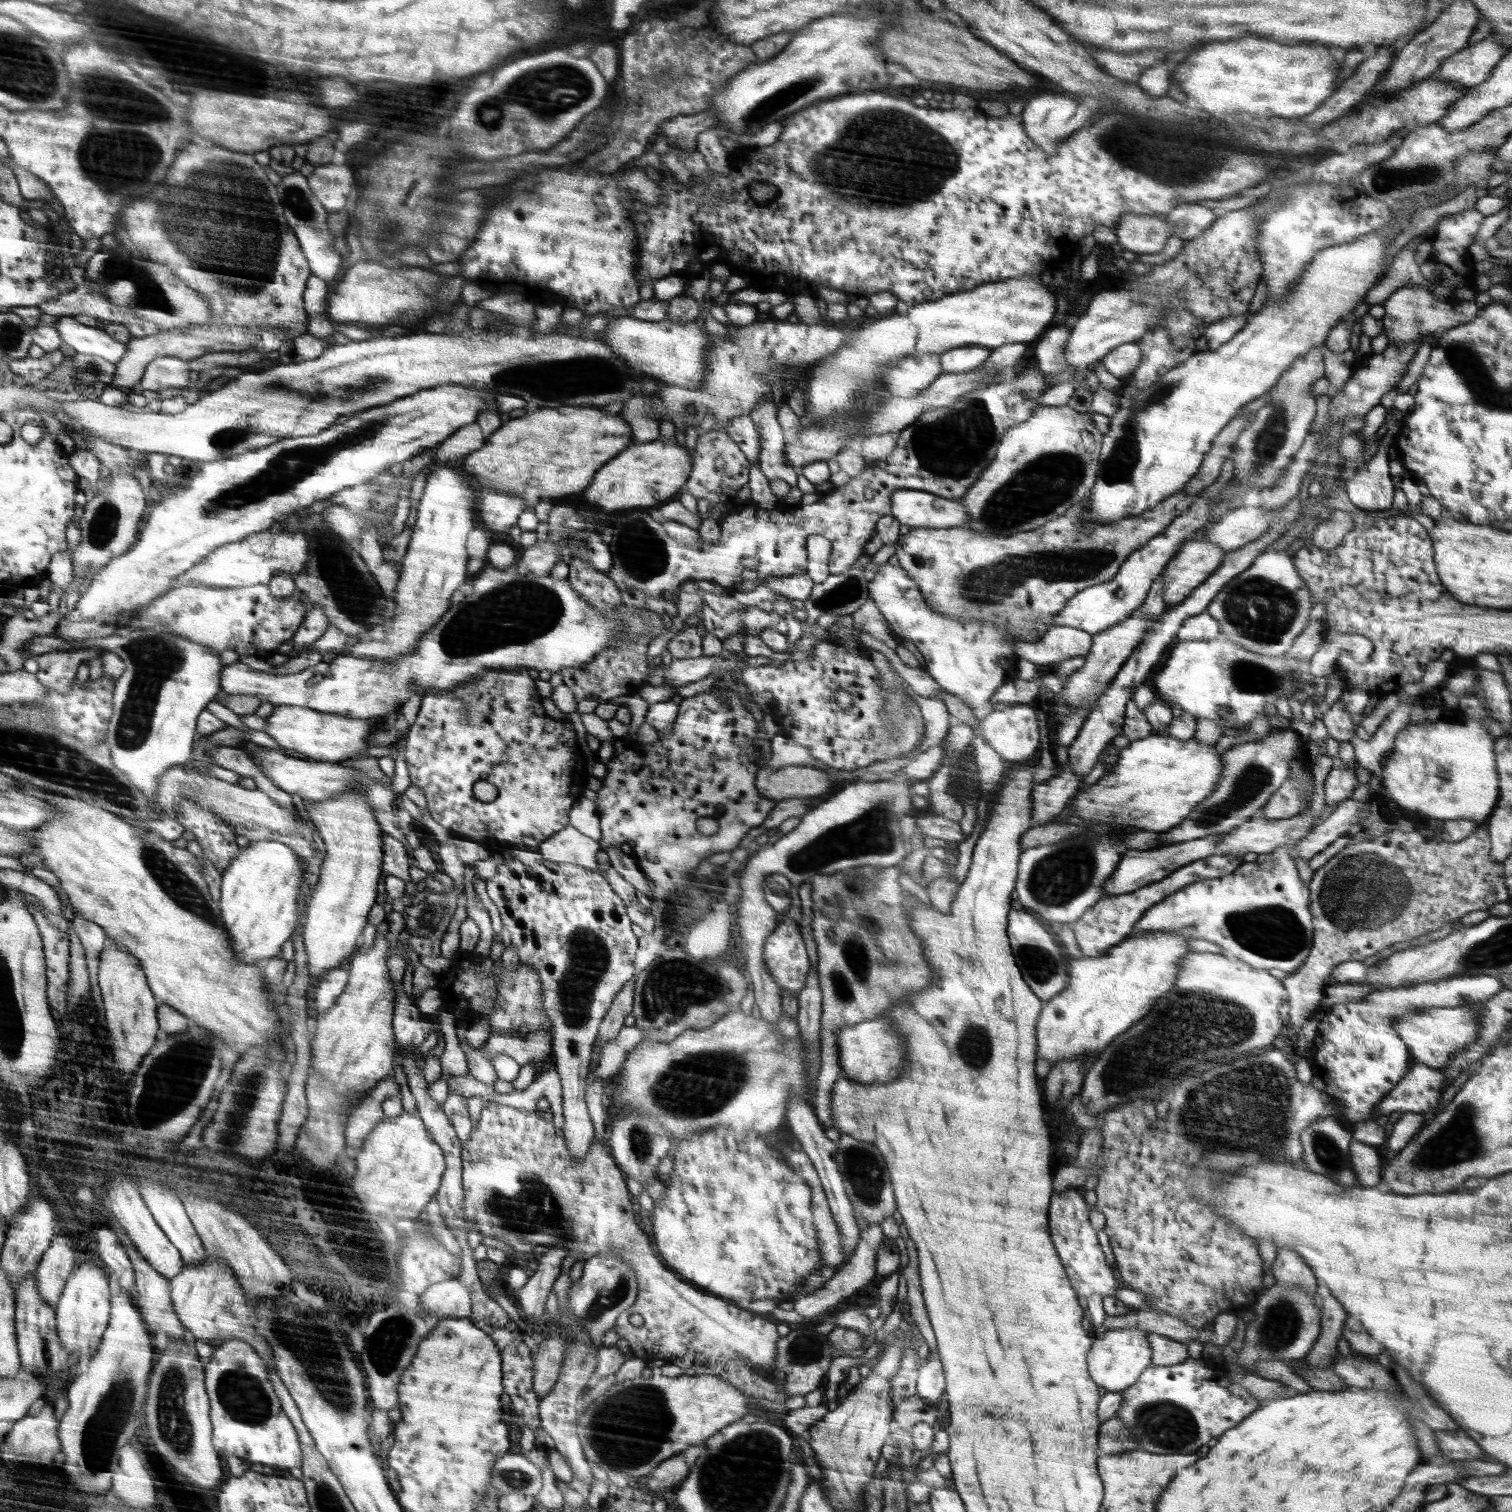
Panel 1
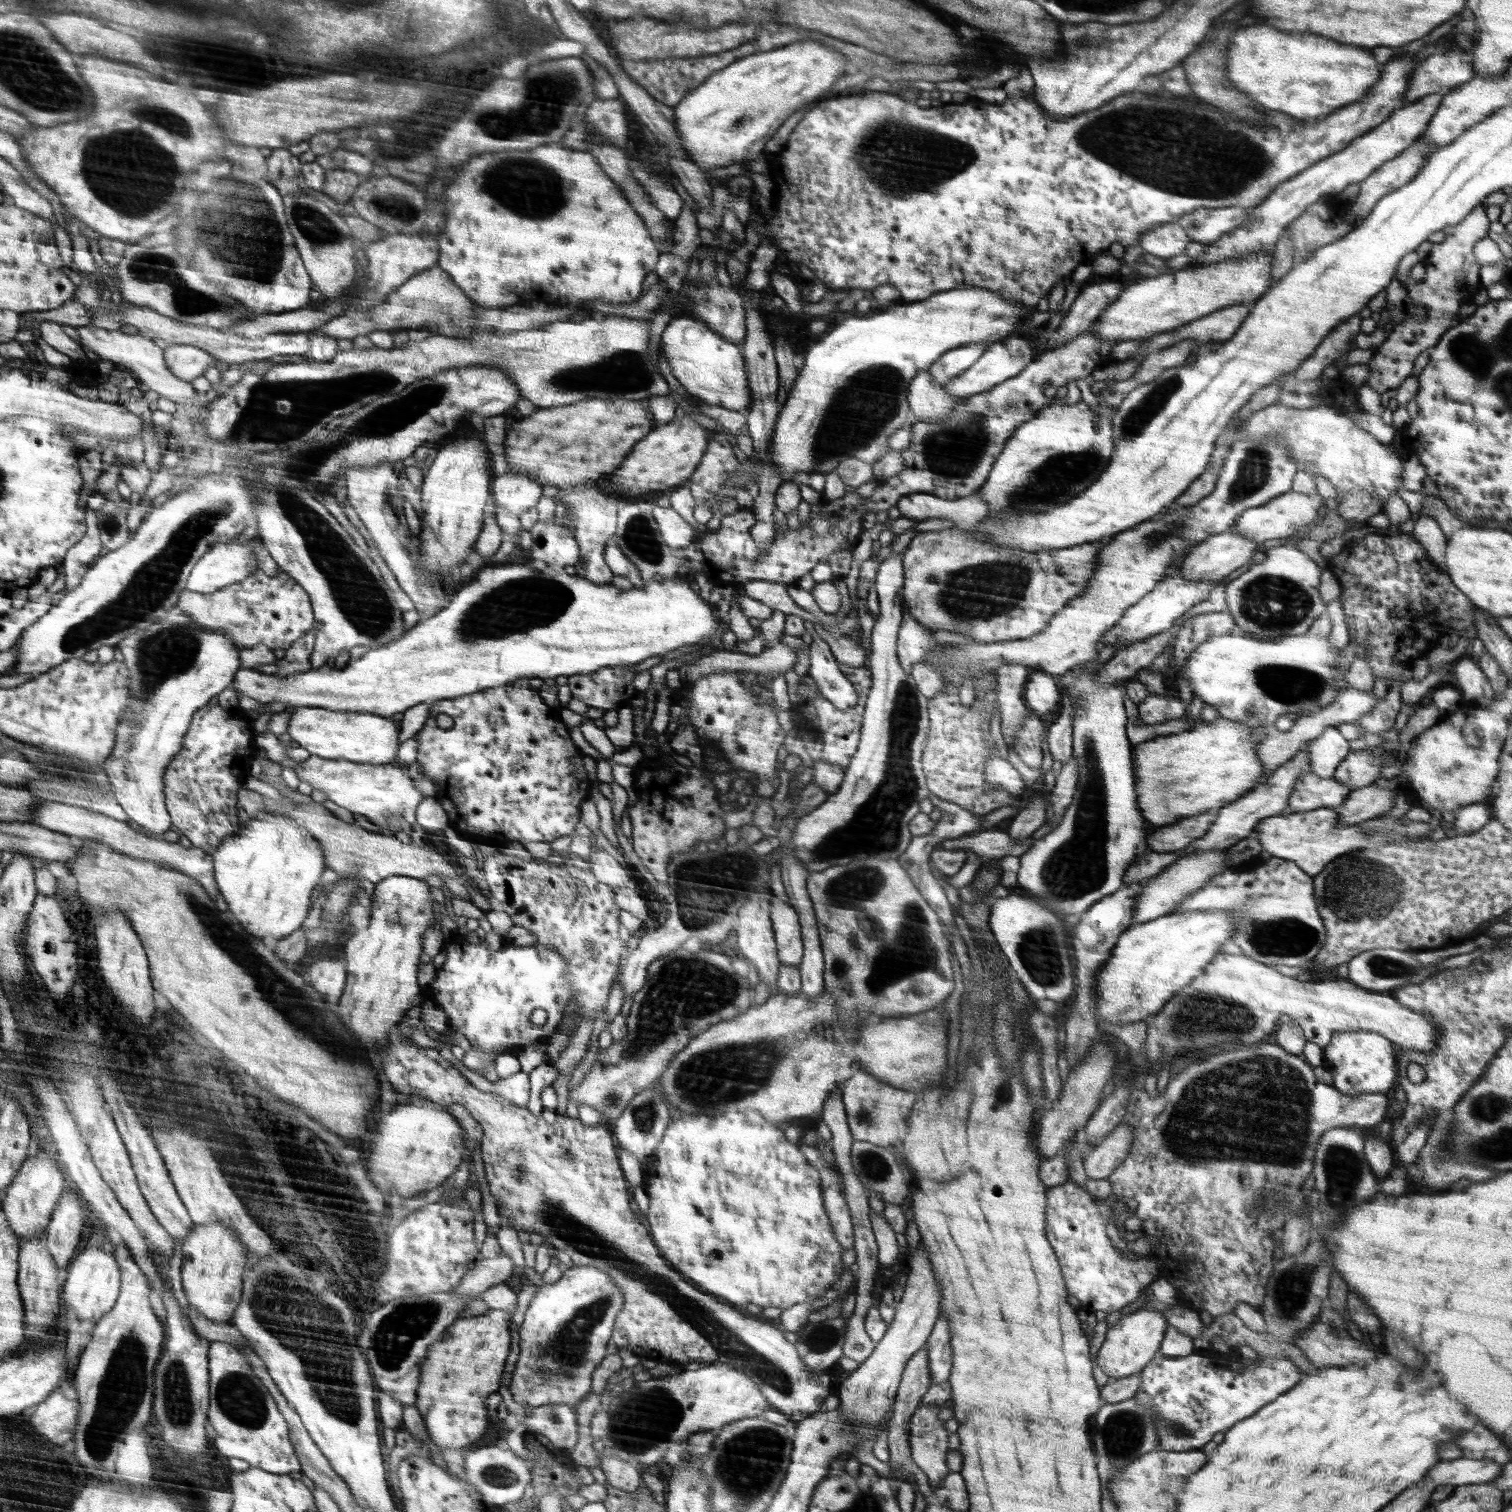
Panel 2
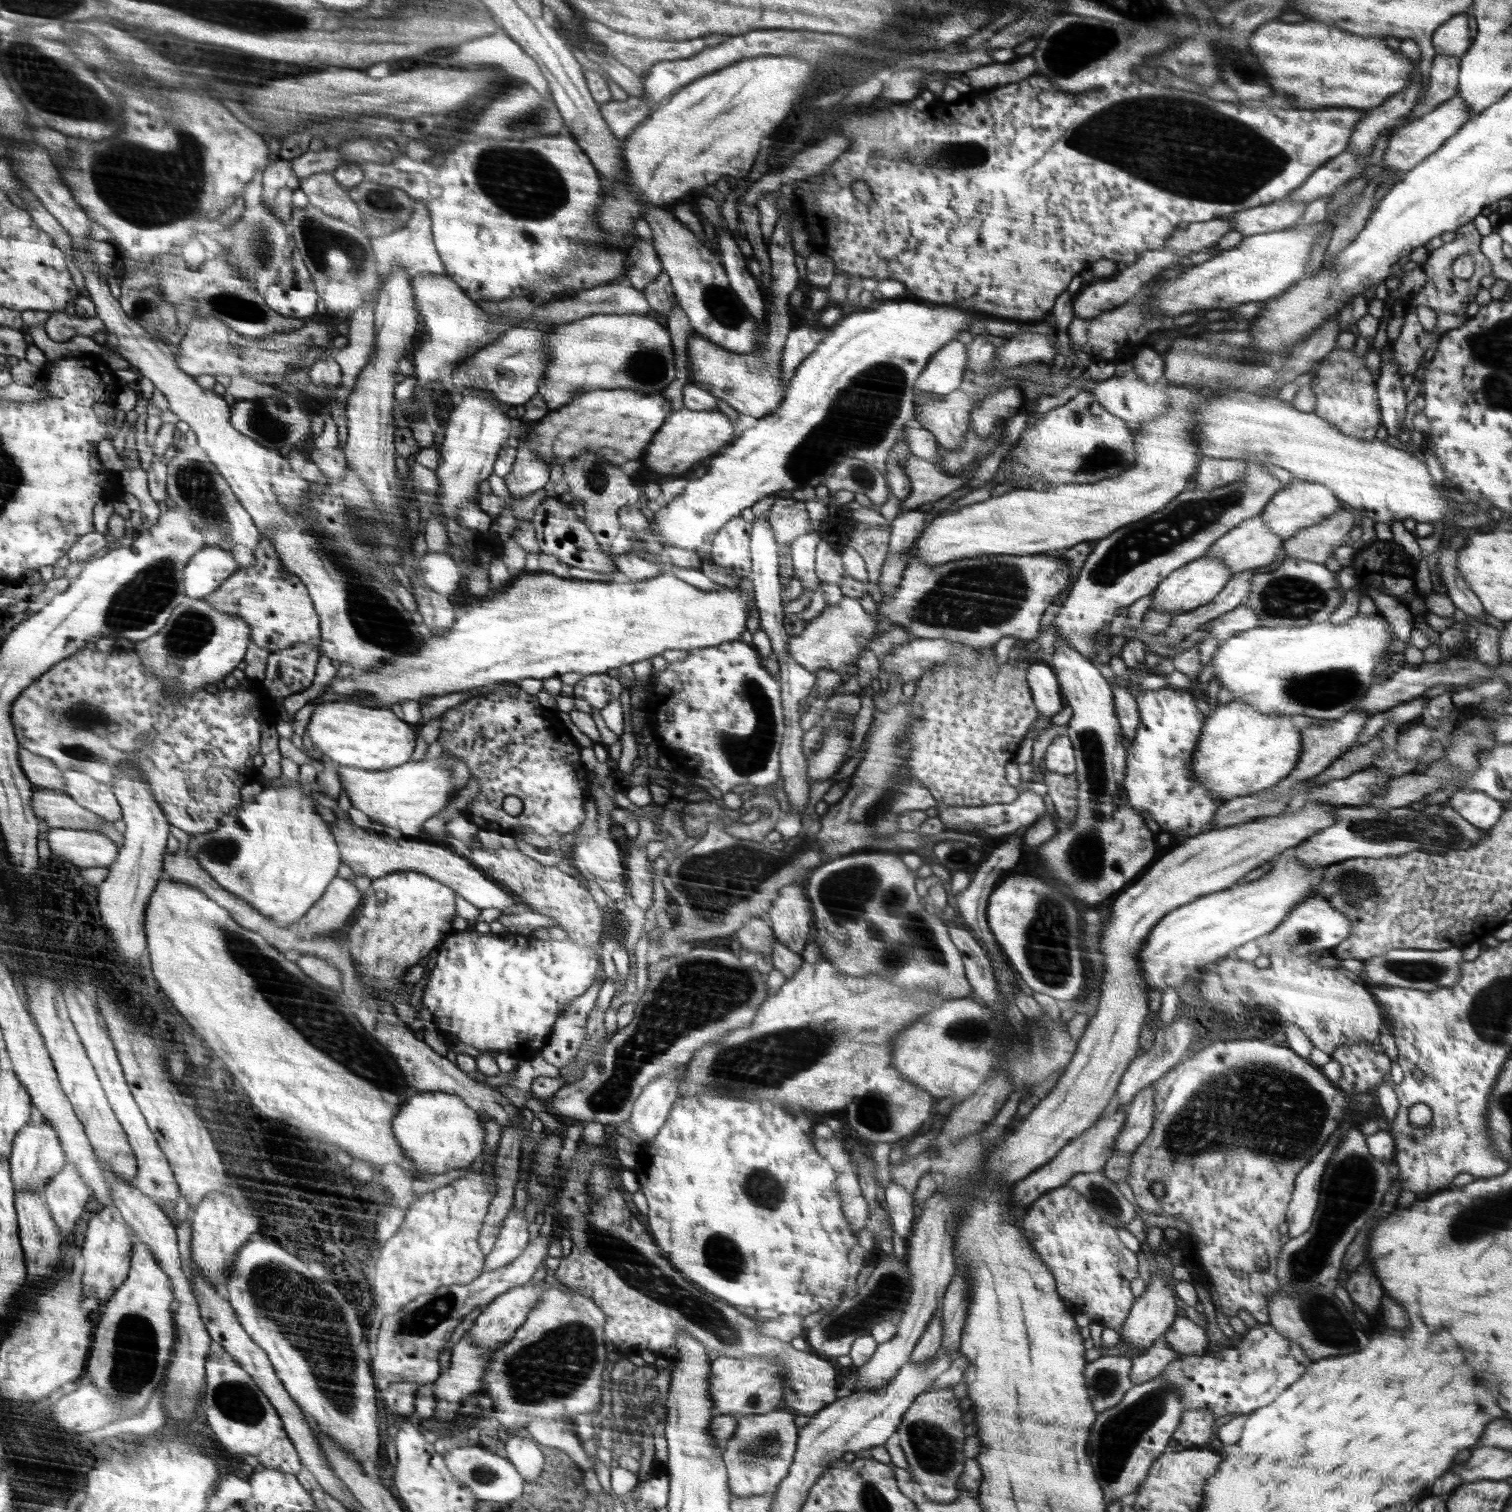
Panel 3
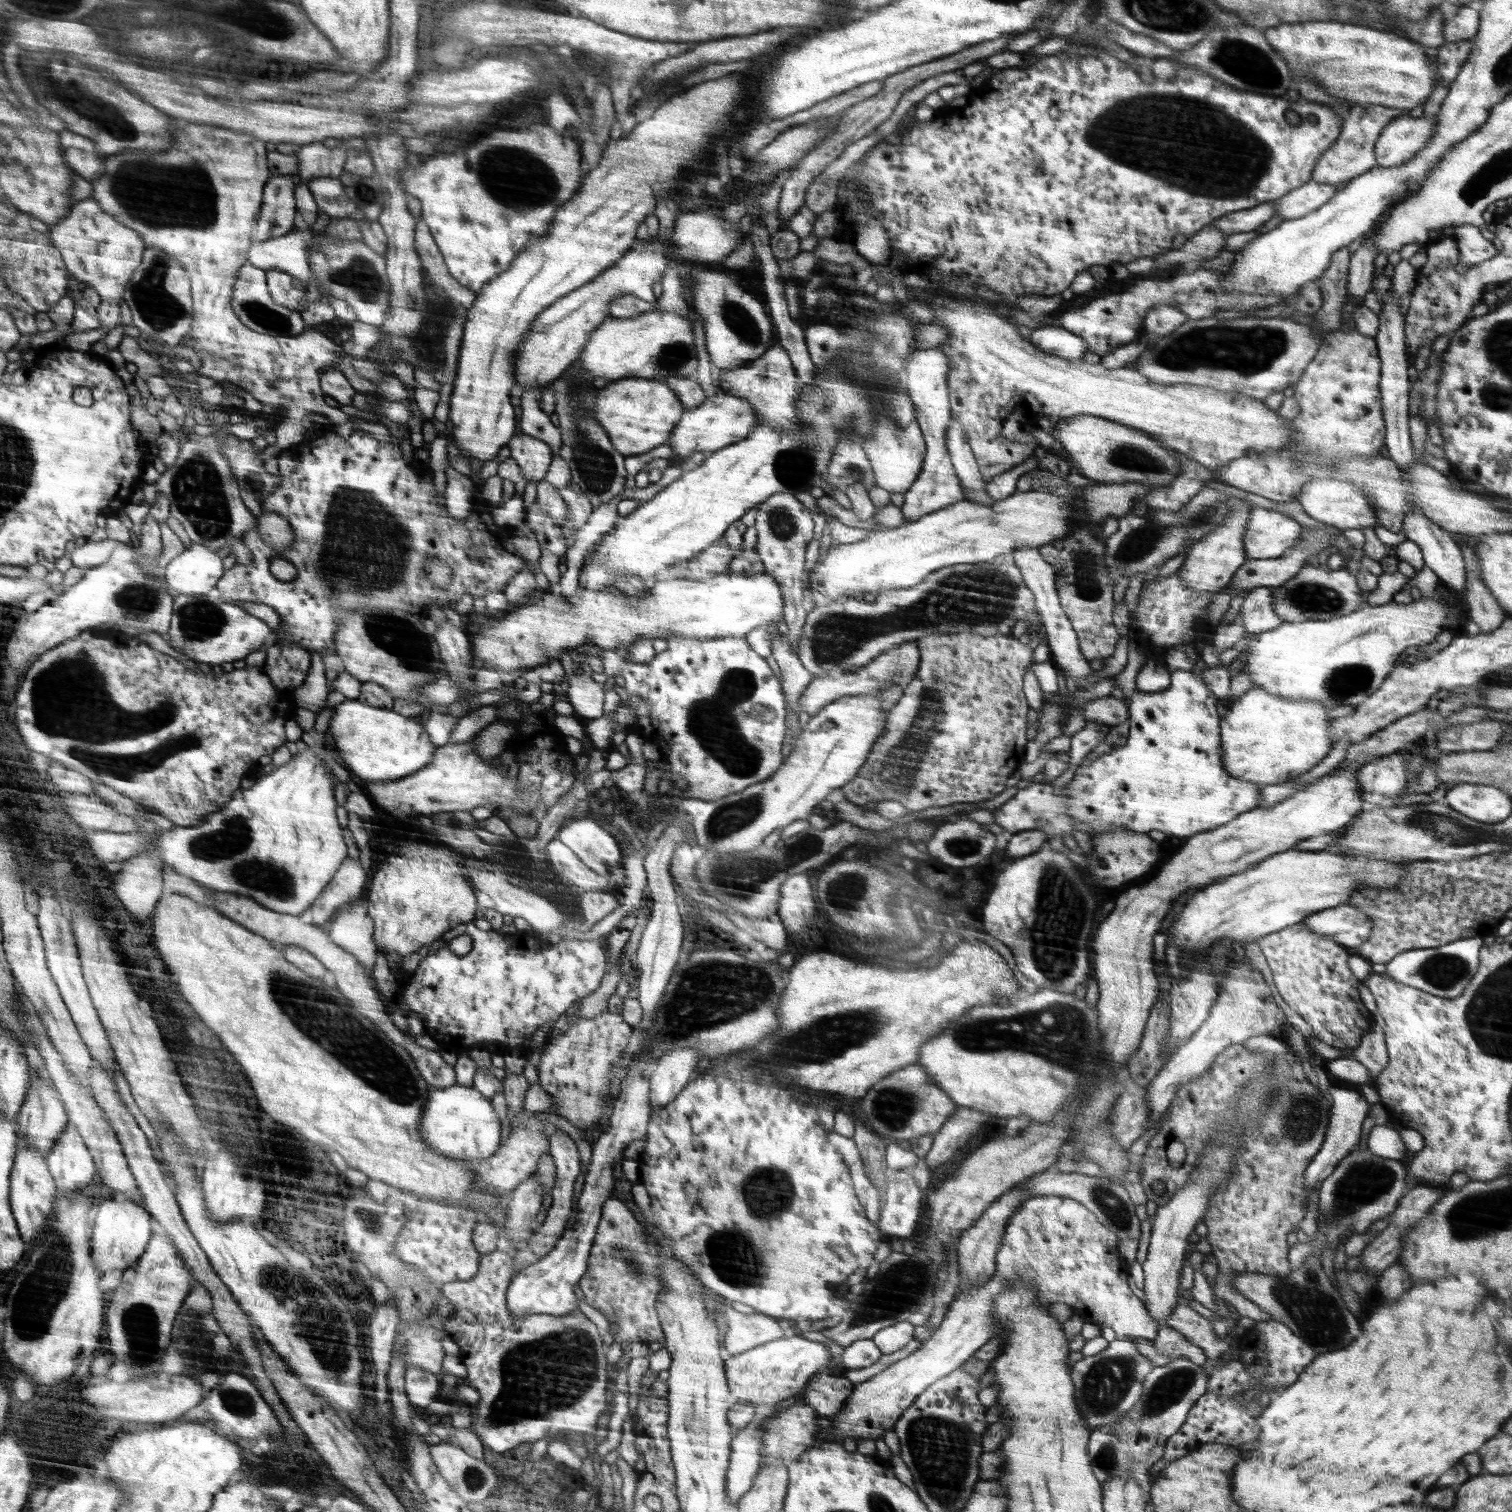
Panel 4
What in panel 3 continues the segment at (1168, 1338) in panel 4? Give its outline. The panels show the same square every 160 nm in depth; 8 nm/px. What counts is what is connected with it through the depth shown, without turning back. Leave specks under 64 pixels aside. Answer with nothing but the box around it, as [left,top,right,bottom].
[1130,1337,1182,1385]

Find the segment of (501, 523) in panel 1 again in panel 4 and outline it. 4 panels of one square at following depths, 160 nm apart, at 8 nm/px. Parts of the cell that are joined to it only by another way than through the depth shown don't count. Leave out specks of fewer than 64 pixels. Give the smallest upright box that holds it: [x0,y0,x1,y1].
[507,432,553,484]

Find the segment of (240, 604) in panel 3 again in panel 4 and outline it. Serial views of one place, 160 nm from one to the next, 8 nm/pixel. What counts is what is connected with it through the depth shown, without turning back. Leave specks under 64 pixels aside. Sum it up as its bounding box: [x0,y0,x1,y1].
[217,429,524,656]

